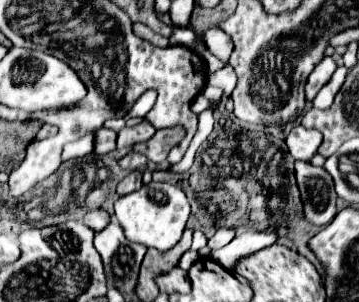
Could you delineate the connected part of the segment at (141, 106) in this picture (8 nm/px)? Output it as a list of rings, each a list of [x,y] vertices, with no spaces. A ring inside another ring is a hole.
[[[147,89],[139,99],[137,99],[137,103],[131,107],[131,109],[126,113],[124,119],[129,120],[134,117],[143,118],[149,111],[151,111],[151,107],[155,105],[155,99],[157,99],[157,91],[153,91],[153,89]]]

